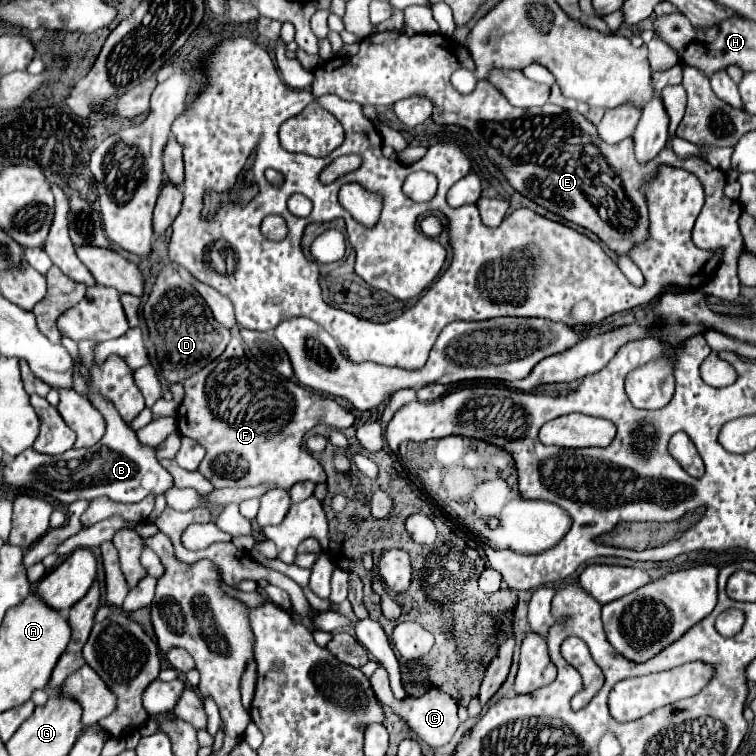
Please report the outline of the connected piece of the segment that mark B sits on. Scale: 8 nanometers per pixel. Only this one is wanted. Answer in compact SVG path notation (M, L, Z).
M90 392L88 400L106 420L106 434L102 436L102 440L92 448L72 448L62 456L38 454L28 448L4 468L6 488L20 492L38 492L52 496L64 504L72 504L80 498L92 500L98 496L108 496L114 502L140 502L148 494L166 496L166 492L174 486L174 480L170 472L166 472L158 464L154 448L146 448L138 442L136 434L124 424L114 404L108 402L108 398L100 396L100 392Z

